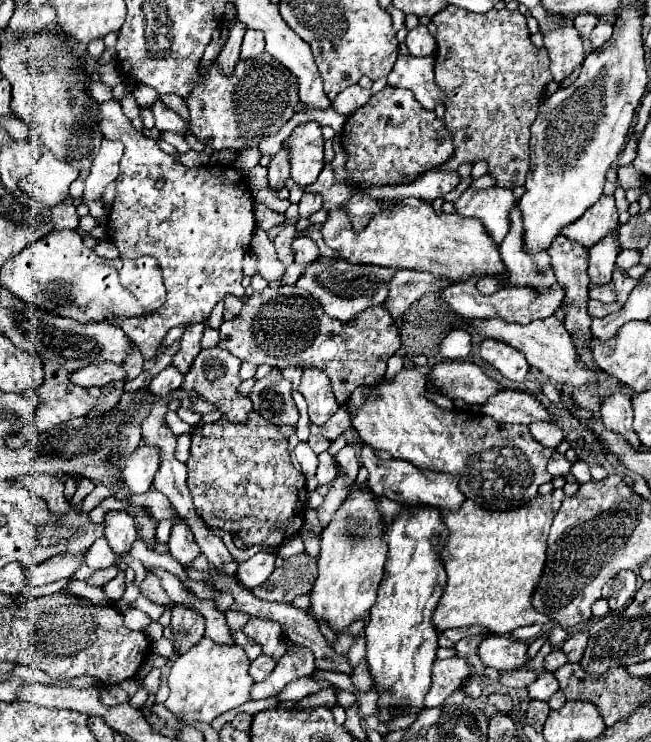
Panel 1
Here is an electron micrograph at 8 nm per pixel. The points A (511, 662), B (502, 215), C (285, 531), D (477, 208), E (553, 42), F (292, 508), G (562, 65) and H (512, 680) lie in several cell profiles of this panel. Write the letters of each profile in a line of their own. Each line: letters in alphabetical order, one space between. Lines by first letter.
A
B D
C F
E G
H

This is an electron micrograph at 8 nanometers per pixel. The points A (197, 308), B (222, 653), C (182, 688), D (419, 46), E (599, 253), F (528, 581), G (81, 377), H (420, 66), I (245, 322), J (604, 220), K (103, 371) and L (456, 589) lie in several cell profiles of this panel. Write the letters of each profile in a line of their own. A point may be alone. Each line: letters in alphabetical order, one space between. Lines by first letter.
A
B C
D
E
F L
G K
H
I
J

